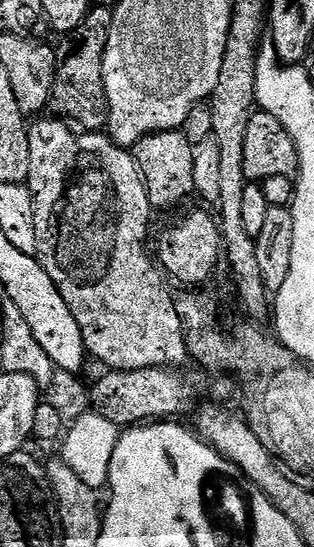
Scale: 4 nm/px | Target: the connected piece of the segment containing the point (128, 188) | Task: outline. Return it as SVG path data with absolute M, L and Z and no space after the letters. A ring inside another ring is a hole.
M60 118L44 119L37 119L28 129L30 174L26 186L32 192L32 205L34 206L35 257L46 270L46 274L50 274L54 286L58 286L58 294L62 294L62 298L66 298L66 306L70 306L70 314L74 314L74 322L78 322L78 326L82 330L85 353L93 361L101 360L109 370L118 372L133 372L139 368L171 368L184 366L180 365L184 363L188 364L190 359L186 338L183 336L182 318L178 316L178 312L174 308L172 291L166 283L165 277L158 271L157 265L150 255L150 248L148 252L148 223L152 220L154 209L148 201L146 186L144 179L140 176L140 168L136 165L135 155L129 149L121 148L120 145L115 144L112 137L107 134L73 130Z

